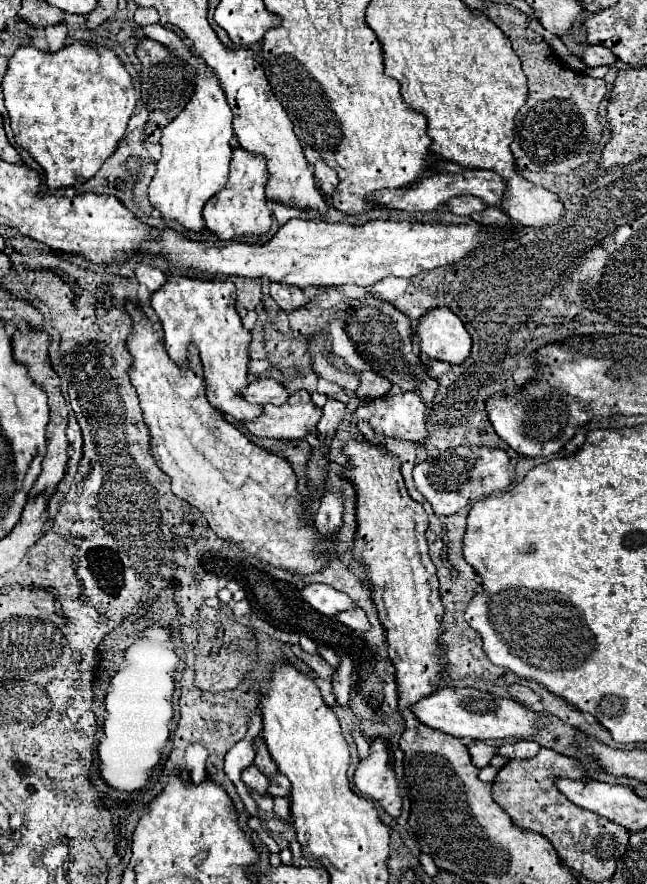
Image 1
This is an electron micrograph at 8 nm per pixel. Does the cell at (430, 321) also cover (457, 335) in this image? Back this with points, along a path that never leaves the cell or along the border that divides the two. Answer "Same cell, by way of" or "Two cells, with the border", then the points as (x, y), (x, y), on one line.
Same cell, by way of (444, 327)

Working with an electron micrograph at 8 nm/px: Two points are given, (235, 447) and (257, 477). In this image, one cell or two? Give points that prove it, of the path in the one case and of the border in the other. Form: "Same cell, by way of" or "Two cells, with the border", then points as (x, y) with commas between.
Same cell, by way of (246, 468), (254, 472)

